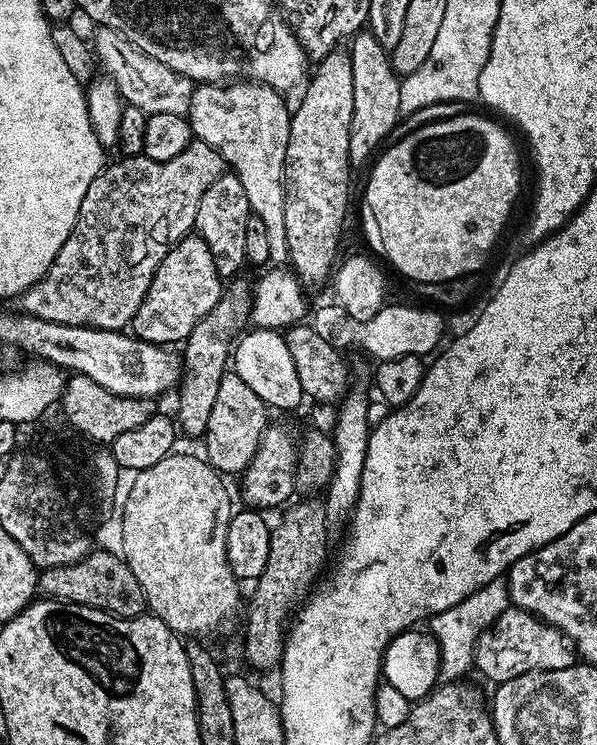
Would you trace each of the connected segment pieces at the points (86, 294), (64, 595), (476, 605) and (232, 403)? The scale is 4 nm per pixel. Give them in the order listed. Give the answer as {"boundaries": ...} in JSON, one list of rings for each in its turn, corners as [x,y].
{"boundaries":[[[[193,139],[192,144],[186,146],[186,150],[182,150],[182,154],[178,154],[178,158],[170,158],[170,162],[154,162],[142,154],[139,156],[124,156],[119,159],[114,161],[113,164],[111,161],[96,175],[94,182],[90,182],[90,190],[86,190],[86,198],[82,198],[82,206],[78,210],[78,218],[74,222],[74,230],[68,235],[66,242],[62,242],[62,250],[58,250],[50,270],[41,280],[34,282],[34,286],[30,286],[18,298],[18,304],[24,307],[21,309],[27,315],[37,316],[46,322],[58,322],[59,324],[82,326],[83,328],[101,328],[111,332],[127,329],[132,323],[134,314],[138,314],[138,306],[142,306],[142,302],[150,290],[150,282],[154,278],[162,258],[166,258],[166,254],[170,254],[172,247],[183,236],[189,235],[195,229],[198,202],[202,202],[202,194],[206,194],[206,190],[210,190],[210,185],[220,176],[225,175],[226,172],[226,165],[220,155],[213,148],[208,148],[206,142],[197,139]]],[[[93,550],[78,562],[66,566],[43,569],[36,577],[36,591],[45,600],[65,600],[67,604],[81,604],[108,612],[112,616],[145,615],[144,591],[134,578],[123,555]]],[[[503,579],[482,586],[474,594],[470,594],[458,606],[450,606],[450,610],[442,610],[442,614],[432,617],[430,631],[440,647],[440,680],[444,682],[460,682],[468,671],[473,671],[476,662],[476,643],[480,635],[510,606],[507,583]]],[[[235,370],[225,372],[218,386],[214,410],[210,410],[208,429],[202,437],[204,448],[208,451],[208,463],[221,474],[243,473],[258,450],[265,428],[269,427],[268,415],[269,409],[262,402],[262,398],[258,398],[258,394],[254,394],[254,390],[250,390],[250,386],[246,386],[246,382],[238,378]]]]}

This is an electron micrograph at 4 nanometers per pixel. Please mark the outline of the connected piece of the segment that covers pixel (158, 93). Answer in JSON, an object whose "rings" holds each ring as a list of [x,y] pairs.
{"rings":[[[97,27],[96,44],[94,40],[94,56],[105,68],[107,79],[116,83],[116,89],[120,91],[120,98],[125,104],[138,106],[138,110],[147,112],[149,116],[154,114],[178,114],[187,116],[188,107],[192,105],[192,94],[194,91],[194,82],[189,76],[178,74],[170,70],[158,58],[150,58],[138,46],[134,46],[118,30]]]}

